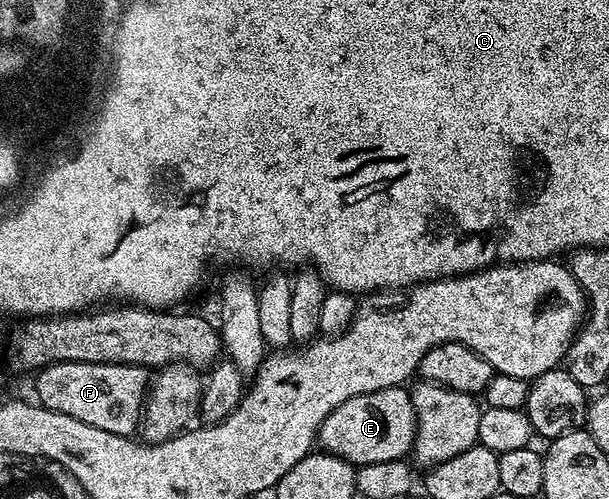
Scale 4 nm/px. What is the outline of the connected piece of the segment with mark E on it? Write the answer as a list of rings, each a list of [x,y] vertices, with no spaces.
[[[403,386],[390,389],[378,389],[374,393],[362,393],[358,397],[350,397],[326,417],[320,426],[318,443],[327,454],[342,457],[346,462],[357,468],[370,465],[374,461],[394,461],[404,459],[412,450],[412,442],[416,439],[416,414],[412,404],[412,396]]]

